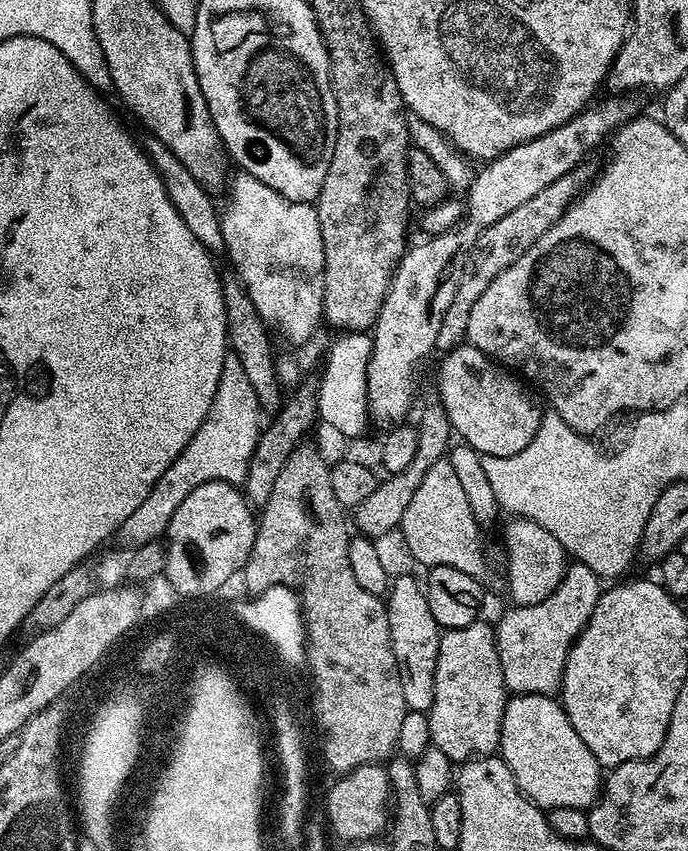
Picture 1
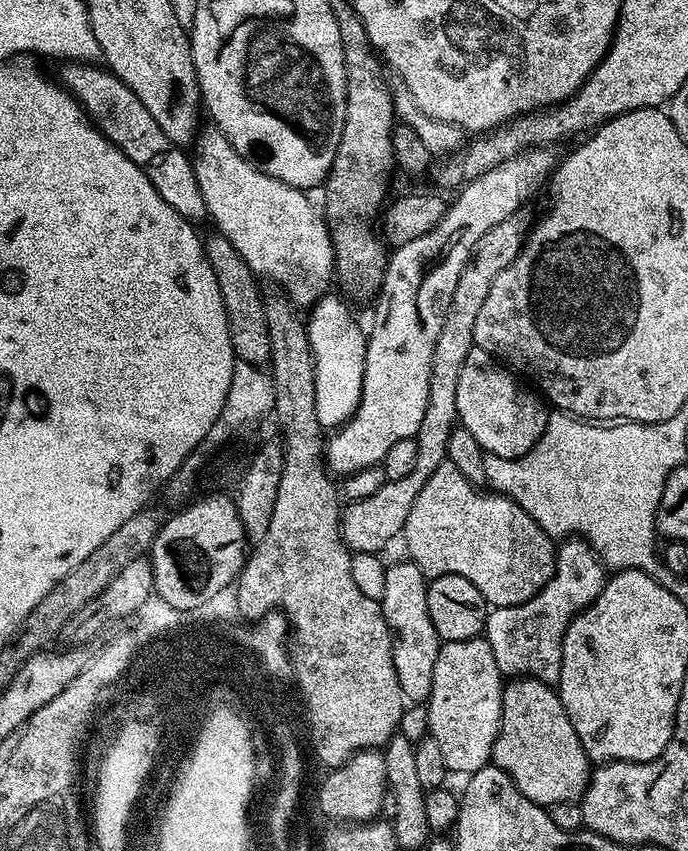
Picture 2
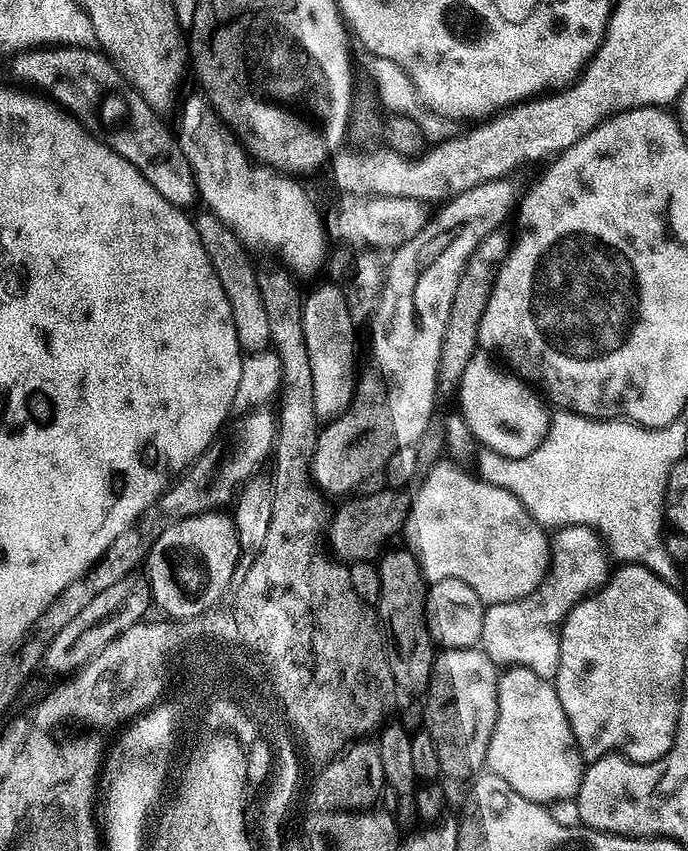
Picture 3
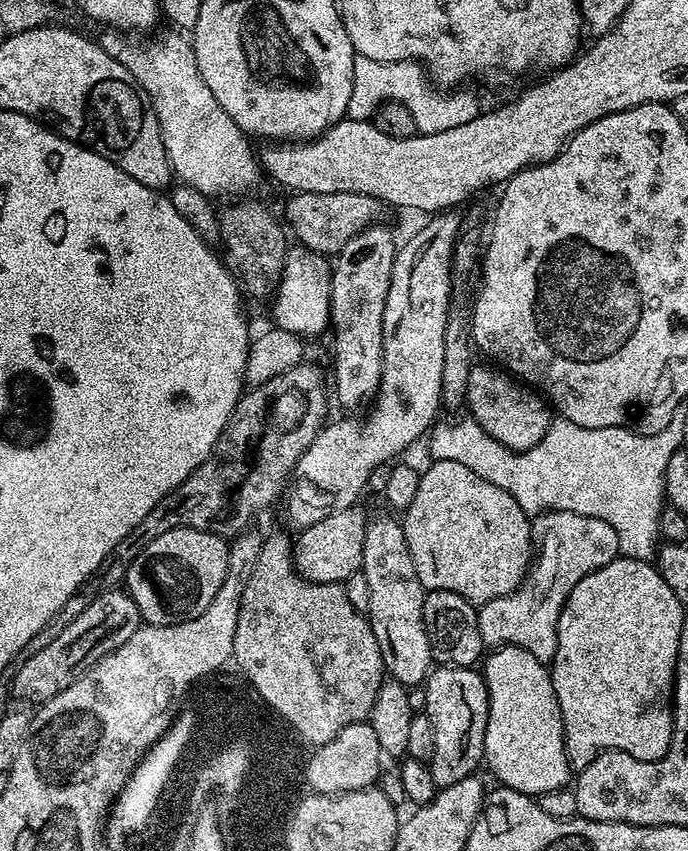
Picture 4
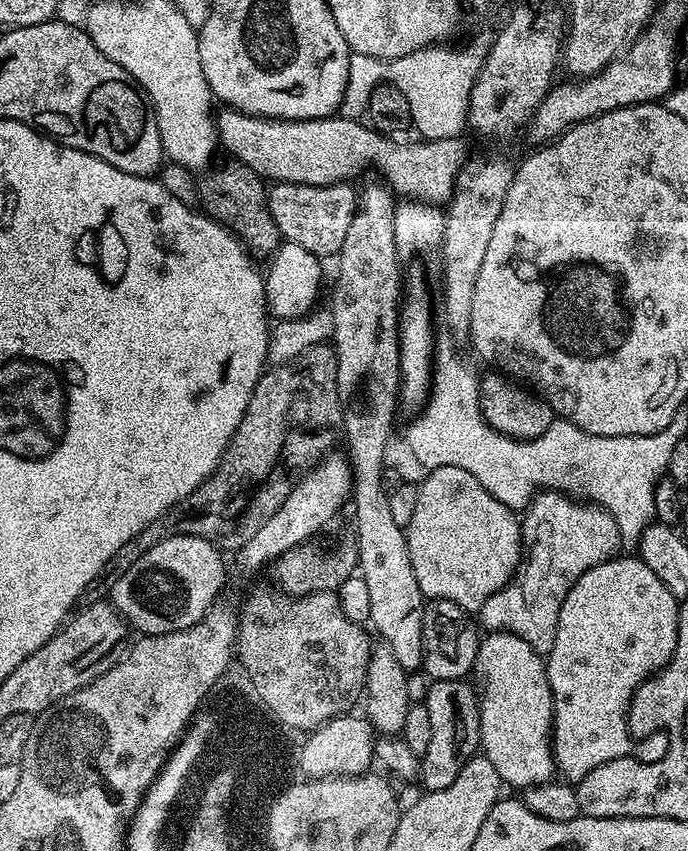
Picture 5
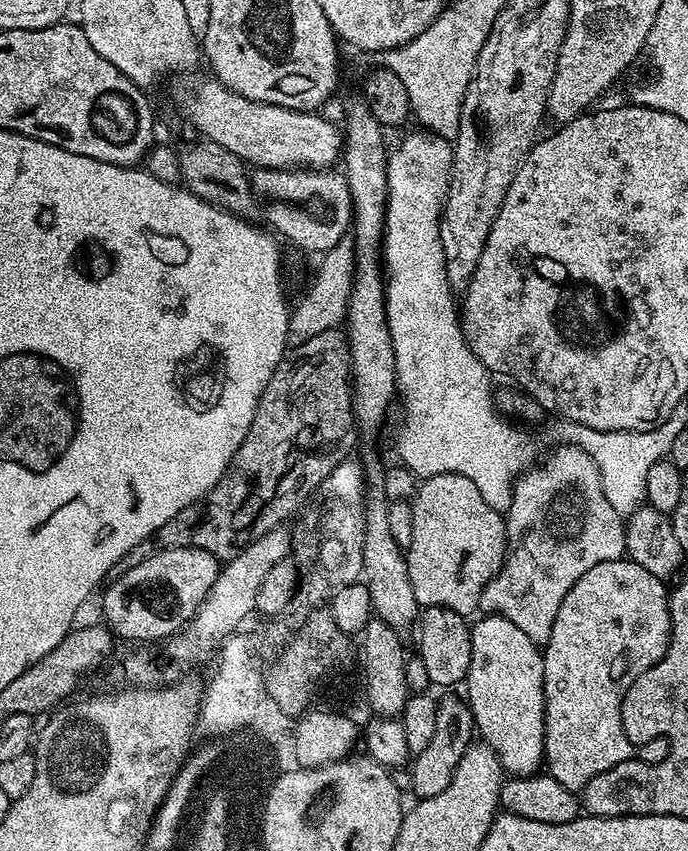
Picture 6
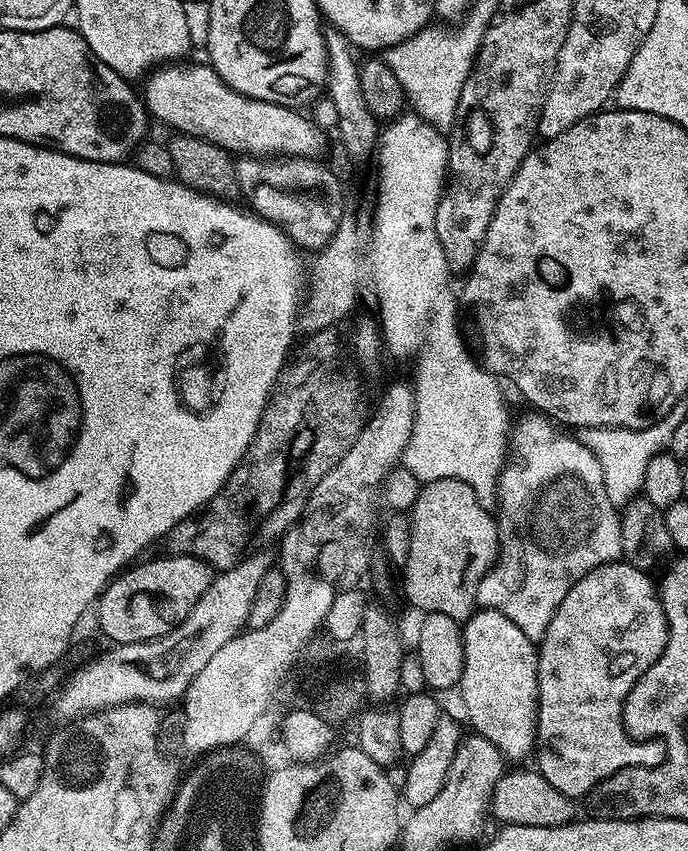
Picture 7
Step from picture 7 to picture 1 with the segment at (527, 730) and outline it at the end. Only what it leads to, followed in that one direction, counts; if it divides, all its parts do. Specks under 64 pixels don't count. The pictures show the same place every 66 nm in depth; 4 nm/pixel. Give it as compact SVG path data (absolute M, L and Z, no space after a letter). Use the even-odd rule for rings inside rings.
M516 694L504 705L500 747L498 755L514 774L520 791L541 810L554 808L589 809L597 803L602 791L602 765L590 754L590 746L578 738L578 730L570 726L570 718L564 712L559 699L542 694Z

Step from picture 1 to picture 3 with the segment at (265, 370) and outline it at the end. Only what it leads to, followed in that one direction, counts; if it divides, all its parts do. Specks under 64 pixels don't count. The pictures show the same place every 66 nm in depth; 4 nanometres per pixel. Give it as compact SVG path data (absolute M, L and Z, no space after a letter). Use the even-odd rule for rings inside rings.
M205 208L201 209L200 213L193 215L193 224L198 240L202 243L206 256L210 258L214 272L219 282L222 283L222 288L226 290L240 346L246 350L260 350L267 347L271 341L269 319L263 305L261 291L258 290L256 268L250 264L241 246L243 245L241 239L220 218Z

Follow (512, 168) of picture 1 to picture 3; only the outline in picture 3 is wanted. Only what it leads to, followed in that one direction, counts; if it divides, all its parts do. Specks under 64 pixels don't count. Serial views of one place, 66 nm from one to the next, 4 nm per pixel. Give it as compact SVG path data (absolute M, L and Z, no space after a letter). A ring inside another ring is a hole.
M508 178L491 180L441 203L425 227L387 257L384 289L380 291L380 300L370 317L372 361L364 377L355 381L351 404L339 416L329 419L325 428L323 425L319 429L316 449L312 452L310 475L313 485L321 493L347 497L357 491L355 488L363 480L370 479L375 472L376 475L383 473L386 462L395 452L419 445L436 408L436 388L441 387L442 338L450 318L450 305L454 303L454 289L478 242L497 231L500 223L513 213L512 182Z

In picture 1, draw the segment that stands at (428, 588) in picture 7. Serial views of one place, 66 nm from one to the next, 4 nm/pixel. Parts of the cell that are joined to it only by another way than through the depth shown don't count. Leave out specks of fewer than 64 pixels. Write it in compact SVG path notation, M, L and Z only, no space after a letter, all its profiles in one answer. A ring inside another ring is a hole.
M447 458L434 462L422 478L406 514L402 514L399 535L404 535L404 544L408 552L424 564L425 569L434 566L454 566L466 574L480 578L484 572L484 540L480 537L482 526L470 512L470 502L466 502L466 493L458 483L458 474L450 466ZM509 519L508 533L504 536L504 544L508 547L508 596L513 605L537 604L542 598L549 596L562 582L570 563L564 547L538 522Z

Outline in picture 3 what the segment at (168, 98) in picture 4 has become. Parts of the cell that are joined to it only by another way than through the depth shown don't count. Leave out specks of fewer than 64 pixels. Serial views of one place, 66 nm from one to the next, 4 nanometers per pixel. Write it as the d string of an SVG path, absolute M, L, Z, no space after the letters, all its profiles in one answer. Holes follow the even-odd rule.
M197 94L185 100L180 116L180 132L178 128L178 145L192 172L199 199L202 202L204 199L203 207L220 218L238 237L244 240L254 238L262 244L277 244L284 255L283 263L293 273L299 274L306 268L323 266L325 230L321 213L316 213L307 190L298 181L291 180L291 175L253 159L248 149L236 139L236 133L221 120L203 95Z

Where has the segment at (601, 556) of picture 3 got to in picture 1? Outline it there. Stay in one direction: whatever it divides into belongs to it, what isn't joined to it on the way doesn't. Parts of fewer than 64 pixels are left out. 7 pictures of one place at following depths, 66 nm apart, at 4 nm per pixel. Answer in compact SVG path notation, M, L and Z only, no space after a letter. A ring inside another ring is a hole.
M572 562L562 582L549 596L542 598L542 602L509 607L500 624L495 625L502 678L509 693L543 696L559 693L572 642L580 637L586 622L590 622L601 591L602 581L592 573L590 566Z

